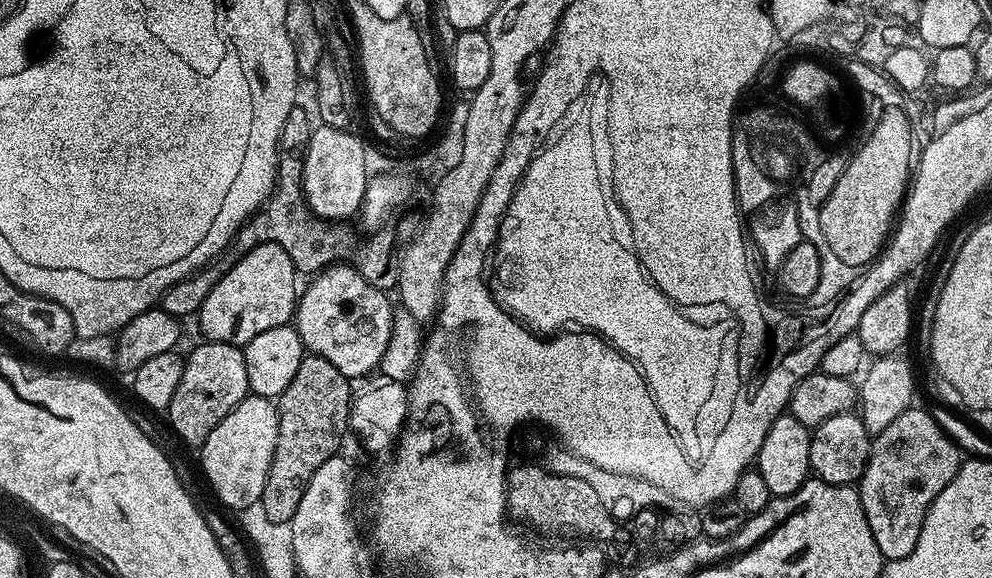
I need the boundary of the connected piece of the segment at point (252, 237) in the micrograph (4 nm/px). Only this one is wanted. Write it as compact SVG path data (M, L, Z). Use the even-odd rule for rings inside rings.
M297 106L286 114L286 122L282 122L282 130L278 138L278 160L276 162L276 184L268 196L268 201L255 212L251 220L245 222L236 231L236 239L232 241L230 250L225 250L219 256L209 259L199 272L174 282L165 290L158 304L164 311L177 318L195 317L200 311L202 302L206 302L206 294L218 286L218 282L229 272L254 246L259 244L277 244L290 254L297 273L319 274L325 268L335 265L345 259L344 255L352 248L352 232L344 222L332 223L319 220L308 209L304 197L304 159L308 149L308 137L314 120L303 106Z

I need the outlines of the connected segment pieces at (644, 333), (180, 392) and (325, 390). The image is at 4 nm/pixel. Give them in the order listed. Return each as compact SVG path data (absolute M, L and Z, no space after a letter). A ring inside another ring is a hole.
M594 78L588 81L588 86L584 93L578 98L574 98L574 102L570 102L570 110L566 110L566 114L562 114L562 118L556 123L556 128L551 136L548 137L543 148L537 151L532 157L530 166L526 170L526 174L521 176L520 184L514 190L514 198L510 198L510 206L506 210L506 214L502 218L502 226L500 227L500 235L496 237L494 245L494 259L490 264L490 287L492 289L492 297L496 305L506 314L510 314L520 323L528 320L528 324L532 324L532 328L544 328L544 337L548 338L550 329L560 328L560 324L565 322L579 322L585 330L603 336L612 347L618 349L623 356L627 356L633 364L640 370L640 375L644 377L646 386L650 390L650 394L654 398L654 402L658 406L658 410L662 414L662 418L666 422L666 426L670 426L672 435L686 437L690 436L690 426L692 426L692 416L696 414L696 408L702 404L702 400L708 394L708 386L710 386L710 374L714 374L712 370L716 368L716 356L733 356L738 351L738 345L741 343L741 333L737 331L731 324L724 324L719 328L716 324L699 324L696 320L691 320L688 316L683 316L681 309L667 299L663 292L648 279L648 273L645 272L640 260L636 257L636 253L632 251L627 243L624 244L616 237L616 232L612 229L614 222L613 214L605 214L604 202L600 200L600 188L596 188L596 164L592 164L592 136L588 136L588 120L596 120L596 116L608 115L608 81L602 78Z
M200 342L192 353L187 353L178 390L174 390L174 398L170 398L170 406L166 410L168 424L182 443L199 450L203 448L206 438L210 438L210 430L214 430L214 426L218 426L218 422L222 422L222 418L226 418L226 414L230 414L230 410L234 410L234 406L238 406L238 402L242 402L247 395L243 347Z
M305 355L302 366L298 366L298 374L290 381L290 386L278 398L278 442L274 446L274 458L270 462L270 470L266 478L263 497L267 510L272 520L290 520L294 518L294 510L298 510L298 502L302 502L302 494L306 494L306 486L310 478L314 478L314 470L322 466L331 456L337 455L341 451L340 443L344 440L344 435L349 435L349 416L351 414L351 404L354 397L353 385L348 377L338 370L338 366L333 366L331 362L326 362L326 358Z

